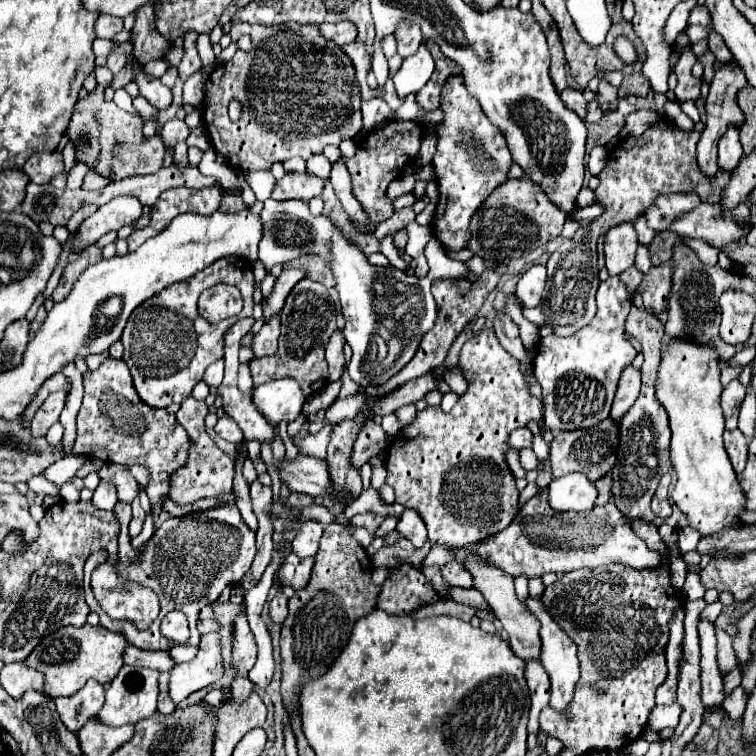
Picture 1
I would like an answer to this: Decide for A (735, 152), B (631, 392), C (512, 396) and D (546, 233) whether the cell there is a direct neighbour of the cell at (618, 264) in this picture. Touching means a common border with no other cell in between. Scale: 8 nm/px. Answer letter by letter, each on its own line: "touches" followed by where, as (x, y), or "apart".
A: apart
B: apart
C: apart
D: apart

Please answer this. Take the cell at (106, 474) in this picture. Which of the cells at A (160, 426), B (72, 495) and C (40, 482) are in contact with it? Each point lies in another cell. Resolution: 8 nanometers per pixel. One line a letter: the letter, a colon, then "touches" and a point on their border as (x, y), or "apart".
A: touches (115, 463)
B: apart
C: apart

